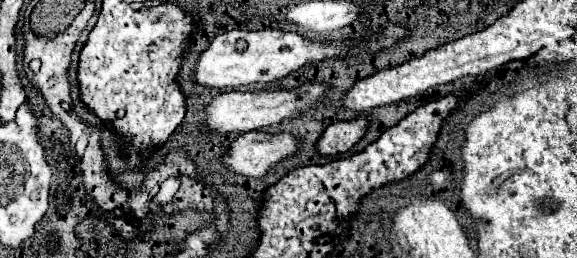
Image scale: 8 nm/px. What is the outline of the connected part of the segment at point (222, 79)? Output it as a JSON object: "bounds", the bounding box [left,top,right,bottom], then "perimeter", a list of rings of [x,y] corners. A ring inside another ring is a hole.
{"bounds":[192,29,350,89],"perimeter":[[[264,29],[264,31],[224,31],[218,33],[210,45],[200,53],[196,67],[192,71],[192,81],[202,87],[218,87],[218,89],[234,89],[240,85],[252,85],[252,83],[266,83],[274,79],[282,79],[288,73],[300,69],[302,65],[330,59],[330,57],[346,57],[350,53],[350,39],[340,41],[340,43],[318,43],[304,39],[296,33],[286,33],[286,31],[274,31],[274,29]],[[244,39],[246,49],[238,51],[236,41]]]}

